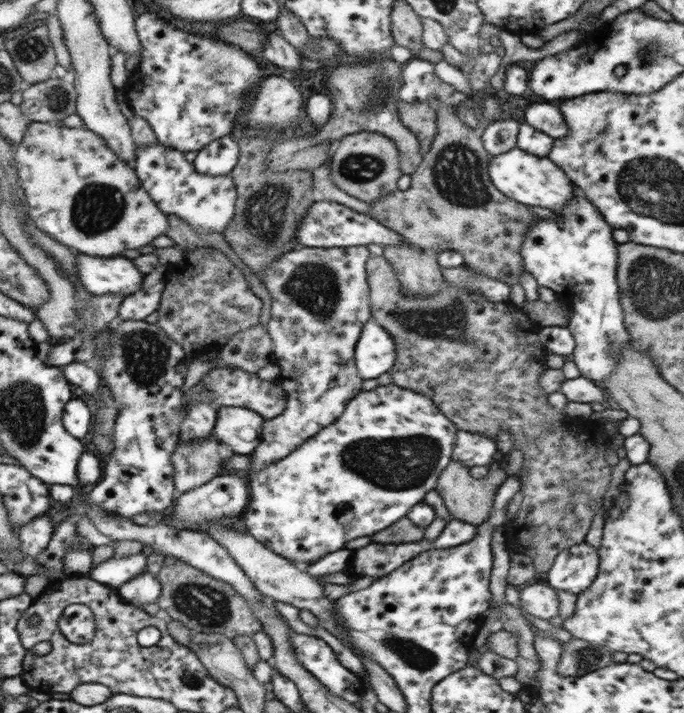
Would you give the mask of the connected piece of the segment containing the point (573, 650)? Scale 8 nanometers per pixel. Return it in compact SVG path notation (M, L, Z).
M572 638L563 643L558 673L565 677L581 677L612 663L614 663L614 657L610 648L579 638Z

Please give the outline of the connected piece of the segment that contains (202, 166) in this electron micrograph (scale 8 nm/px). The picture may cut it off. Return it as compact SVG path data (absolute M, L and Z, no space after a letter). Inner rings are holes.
M228 134L197 151L193 164L198 174L224 176L231 174L238 164L238 158L239 144L235 135Z

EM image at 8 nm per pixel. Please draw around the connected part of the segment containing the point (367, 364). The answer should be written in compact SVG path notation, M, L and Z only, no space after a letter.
M373 319L362 328L354 350L354 360L363 380L378 378L389 372L396 362L394 339Z

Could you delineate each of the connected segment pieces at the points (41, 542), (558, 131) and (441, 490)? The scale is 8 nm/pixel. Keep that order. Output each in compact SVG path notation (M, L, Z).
M52 513L37 516L35 520L19 528L20 549L24 551L26 559L36 560L36 555L47 550L48 544L51 543L56 528L49 520Z
M533 98L524 112L524 120L535 130L544 132L553 139L566 138L570 134L569 125L555 102Z
M450 461L437 480L435 489L443 499L445 508L452 514L451 518L480 528L487 519L495 502L495 495L506 479L505 471L498 462L488 467L488 475L482 479L473 478L469 468L456 461Z

